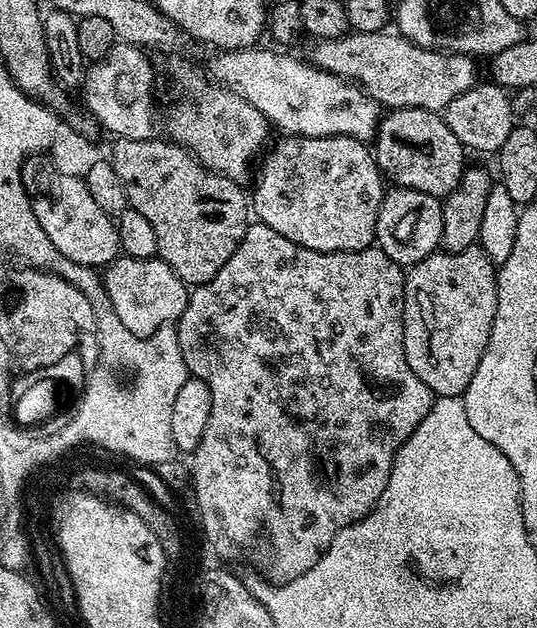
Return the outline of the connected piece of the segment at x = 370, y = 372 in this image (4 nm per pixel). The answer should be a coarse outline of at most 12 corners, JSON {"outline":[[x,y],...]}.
{"outline":[[254,220],[176,323],[286,432],[269,581],[373,510],[434,393],[406,276]]}

